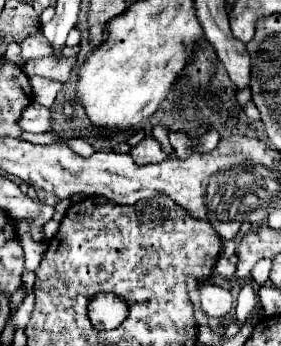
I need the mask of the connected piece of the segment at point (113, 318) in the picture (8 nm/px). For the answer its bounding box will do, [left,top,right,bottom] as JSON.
[87,292,129,330]

